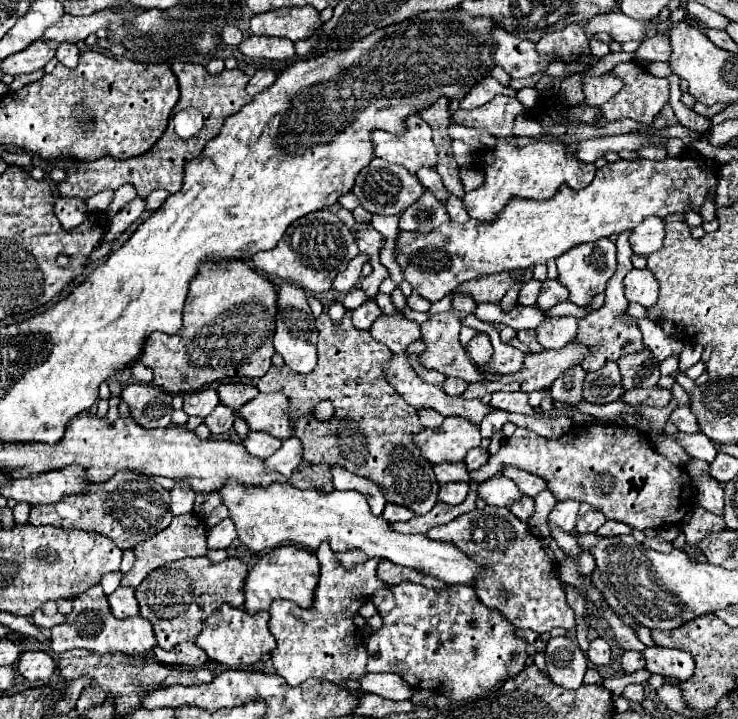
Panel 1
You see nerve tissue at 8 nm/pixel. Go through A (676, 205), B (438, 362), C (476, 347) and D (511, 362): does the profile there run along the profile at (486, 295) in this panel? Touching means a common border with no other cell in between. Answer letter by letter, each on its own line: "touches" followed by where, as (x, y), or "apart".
A: touches (482, 276)
B: touches (469, 294)
C: apart
D: apart

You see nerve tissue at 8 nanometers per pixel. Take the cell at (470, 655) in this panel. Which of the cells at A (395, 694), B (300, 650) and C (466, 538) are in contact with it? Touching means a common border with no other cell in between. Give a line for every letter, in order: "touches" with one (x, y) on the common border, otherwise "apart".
A: touches (395, 674)
B: touches (366, 653)
C: touches (491, 608)

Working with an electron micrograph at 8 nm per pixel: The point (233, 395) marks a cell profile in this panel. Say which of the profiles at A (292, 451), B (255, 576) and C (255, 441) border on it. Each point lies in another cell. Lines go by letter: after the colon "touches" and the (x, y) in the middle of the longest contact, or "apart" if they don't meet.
A: apart
B: apart
C: apart

